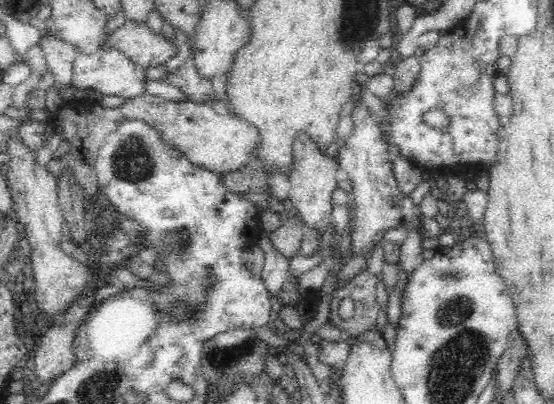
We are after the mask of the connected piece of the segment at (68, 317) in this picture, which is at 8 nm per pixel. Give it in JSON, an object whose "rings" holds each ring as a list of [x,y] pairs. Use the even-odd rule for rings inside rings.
{"rings":[[[91,293],[77,299],[45,335],[37,337],[37,349],[30,353],[30,357],[34,361],[33,373],[39,385],[53,382],[73,365],[75,354],[73,354],[71,343],[73,343],[75,331],[91,308],[92,300]]]}

